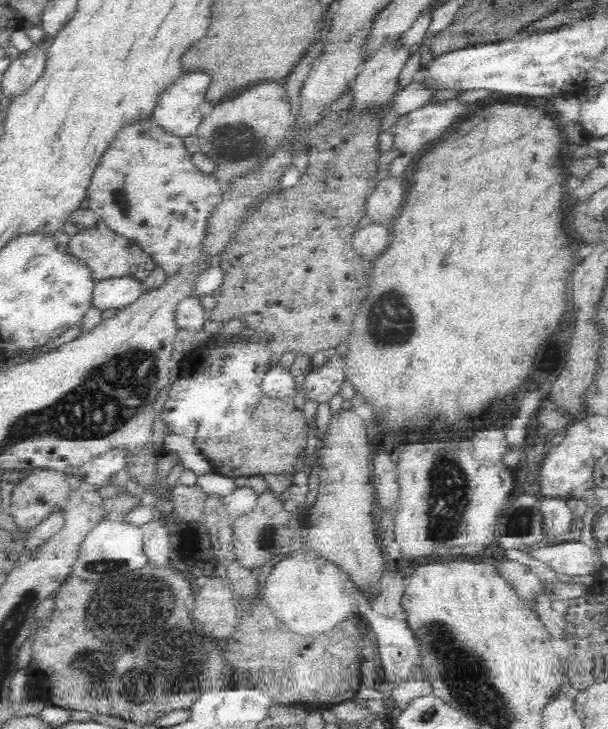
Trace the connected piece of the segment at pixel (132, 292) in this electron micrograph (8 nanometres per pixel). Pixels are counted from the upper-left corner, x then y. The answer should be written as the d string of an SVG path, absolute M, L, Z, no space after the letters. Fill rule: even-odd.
M133 276L97 281L93 306L102 311L108 310L108 308L119 309L135 302L140 296L143 296L144 292L143 280Z

